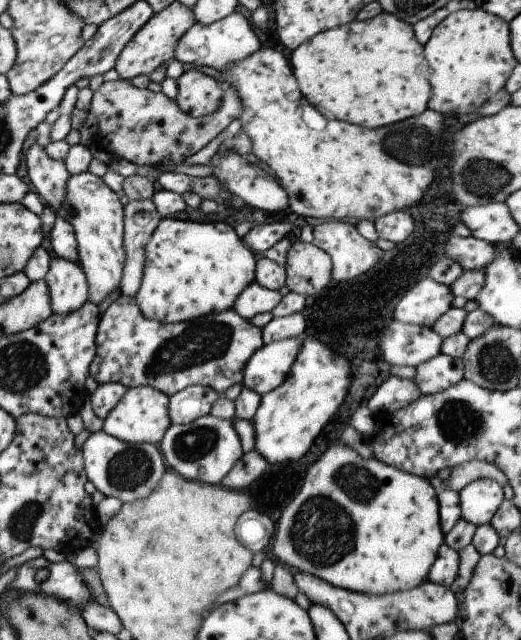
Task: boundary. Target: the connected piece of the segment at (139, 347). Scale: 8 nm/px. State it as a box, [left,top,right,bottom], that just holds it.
[91,293,265,397]

